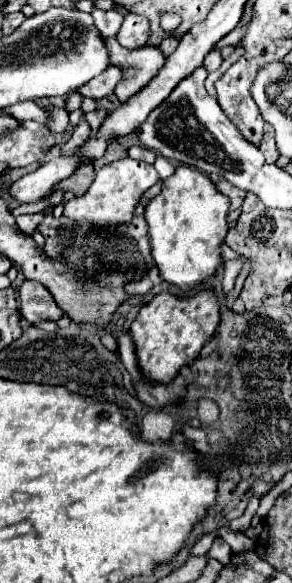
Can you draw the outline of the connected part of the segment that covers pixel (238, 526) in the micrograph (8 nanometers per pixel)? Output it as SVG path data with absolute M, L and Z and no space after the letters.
M252 498L252 500L248 502L248 508L246 508L246 512L244 512L240 518L232 520L232 522L228 524L228 528L230 528L232 532L236 532L236 534L244 534L244 532L250 528L250 520L254 518L254 514L256 514L256 510L258 510L258 502L260 502L260 500Z

